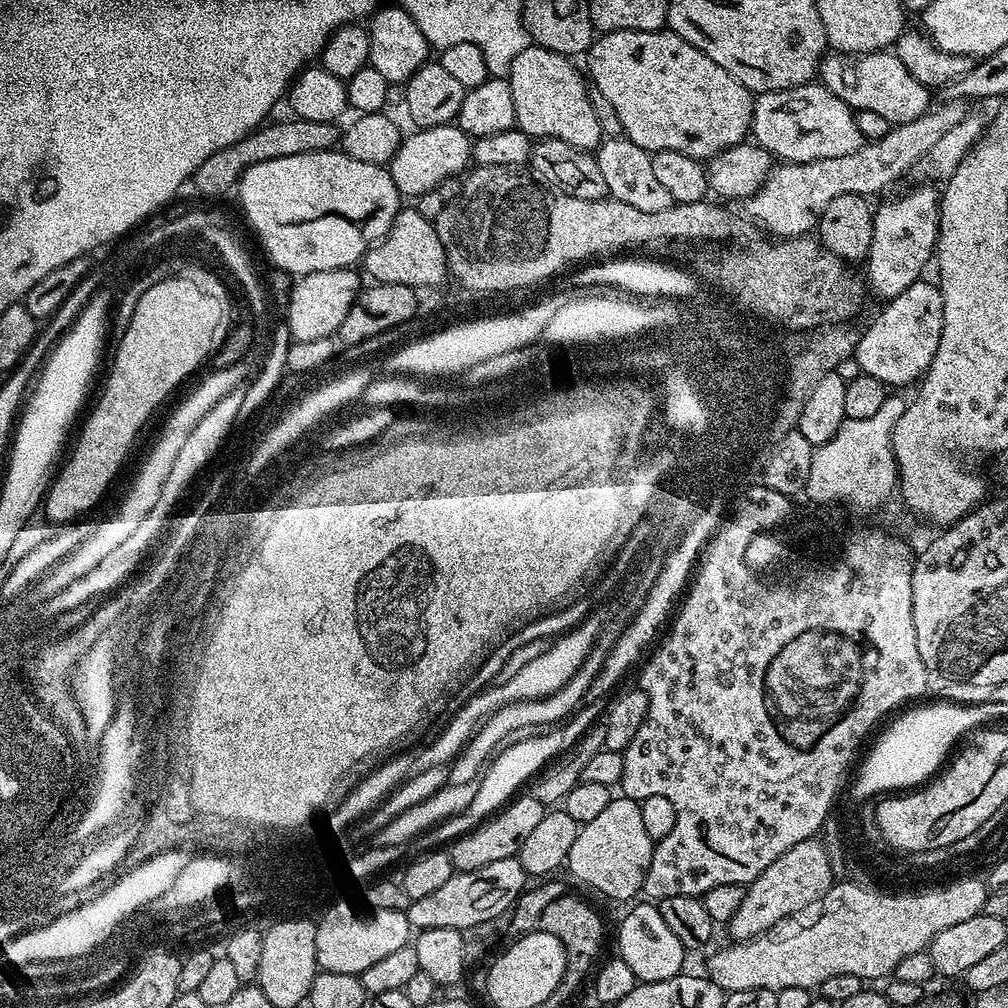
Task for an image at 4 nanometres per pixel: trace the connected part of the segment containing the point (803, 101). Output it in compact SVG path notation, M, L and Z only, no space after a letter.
M819 82L794 86L790 90L759 93L752 105L750 136L757 146L765 148L777 161L793 164L812 163L818 159L840 158L846 154L854 154L866 143L862 130L858 130L854 109L842 102L842 98L830 94L830 90Z

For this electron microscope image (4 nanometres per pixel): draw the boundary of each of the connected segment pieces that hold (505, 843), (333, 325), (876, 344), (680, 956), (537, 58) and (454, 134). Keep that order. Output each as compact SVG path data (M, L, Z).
M530 794L517 795L499 812L492 813L481 824L457 836L447 845L446 851L453 869L458 872L482 870L482 866L490 866L490 862L502 862L502 858L511 856L519 857L522 842L526 842L526 838L533 832L534 826L538 826L538 822L542 822L545 811L546 805L538 802L538 798L534 798Z
M350 267L311 272L293 283L286 305L286 325L293 341L314 342L335 337L337 330L342 326L342 318L350 314L350 306L354 306L357 296L362 291L361 273L356 271L355 267Z
M919 280L882 307L882 312L859 335L854 362L863 375L878 378L887 387L914 384L933 361L941 340L944 307L940 289L935 283Z
M652 902L644 903L648 904L633 903L633 908L620 920L620 929L616 932L616 948L620 951L617 952L618 959L626 962L630 970L634 970L636 979L641 984L666 982L666 978L674 978L685 971L686 950L682 942L678 942L677 936L670 931L670 926L666 926L659 907Z
M530 46L526 50L522 50L522 54L518 54L518 58L514 58L514 66L508 71L506 79L510 86L510 94L514 94L516 127L533 138L551 138L570 142L570 146L575 148L595 150L600 147L602 139L598 118L594 115L594 106L590 106L585 77L582 72L582 77L580 77L579 70L572 64L575 63L569 57L539 46Z
M455 123L421 128L413 133L413 136L405 135L401 139L390 165L394 186L398 186L404 198L437 191L441 184L456 178L456 175L459 177L472 160L472 140Z

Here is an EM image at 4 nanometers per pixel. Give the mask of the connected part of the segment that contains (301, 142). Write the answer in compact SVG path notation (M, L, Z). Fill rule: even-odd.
M295 118L280 120L277 124L265 123L250 133L246 138L234 142L234 146L226 146L226 150L218 150L218 154L210 154L202 166L194 174L194 184L204 196L220 196L237 187L240 175L250 166L258 162L270 162L274 158L290 158L294 154L310 154L335 149L342 140L342 128L339 123L306 122Z

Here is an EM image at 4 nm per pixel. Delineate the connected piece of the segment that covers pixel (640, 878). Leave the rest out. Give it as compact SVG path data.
M614 798L598 818L582 825L574 846L570 846L566 868L572 871L574 879L589 884L594 891L612 900L631 901L631 896L643 889L653 847L654 842L642 823L639 803L632 798Z

